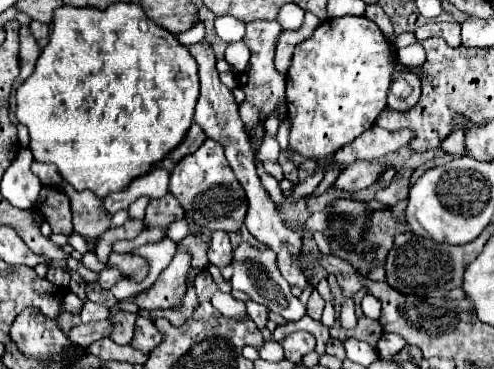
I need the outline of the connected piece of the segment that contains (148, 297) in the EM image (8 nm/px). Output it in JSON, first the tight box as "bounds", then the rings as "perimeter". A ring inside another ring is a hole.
{"bounds":[131,250,191,310],"perimeter":[[[179,250],[175,254],[173,262],[155,280],[155,284],[149,290],[141,292],[139,298],[131,298],[131,302],[135,302],[139,308],[147,308],[147,310],[159,310],[159,308],[181,310],[183,298],[187,292],[185,274],[189,268],[191,268],[189,252]]]}

